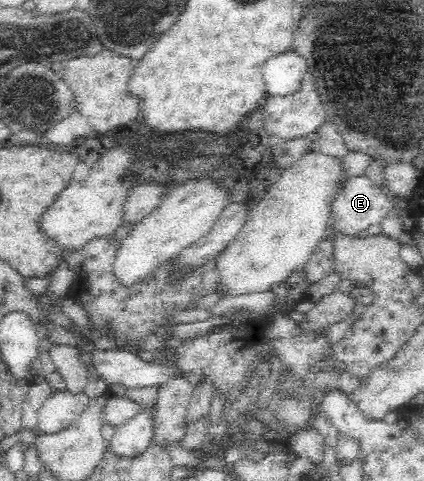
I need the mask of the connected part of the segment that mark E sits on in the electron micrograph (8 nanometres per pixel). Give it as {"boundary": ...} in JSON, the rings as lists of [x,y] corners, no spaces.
{"boundary":[[[365,174],[344,180],[340,191],[331,203],[335,232],[357,235],[361,230],[367,230],[371,224],[380,223],[388,216],[388,213],[393,211],[390,201],[390,194],[387,190],[380,189]]]}

